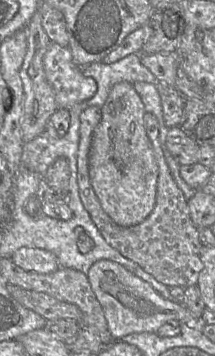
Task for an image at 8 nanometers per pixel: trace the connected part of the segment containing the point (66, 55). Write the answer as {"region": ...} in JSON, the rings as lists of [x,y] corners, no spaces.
{"region":[[[51,42],[44,55],[43,65],[58,108],[70,109],[95,95],[96,81],[83,75],[82,68],[73,62],[69,47]]]}

